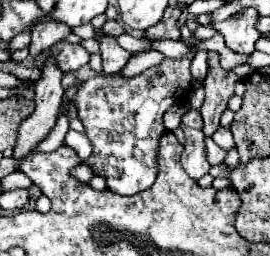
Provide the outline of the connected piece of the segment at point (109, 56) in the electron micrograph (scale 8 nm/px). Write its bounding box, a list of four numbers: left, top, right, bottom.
[100,36,130,74]

